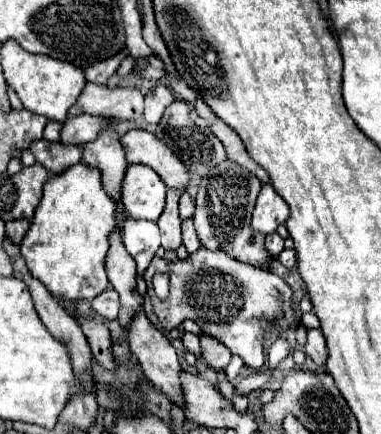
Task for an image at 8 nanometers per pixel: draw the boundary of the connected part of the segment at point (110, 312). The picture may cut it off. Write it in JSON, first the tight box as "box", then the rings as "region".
{"box":[91,288,119,320],"region":[[[107,288],[97,298],[91,300],[91,306],[99,316],[103,316],[107,320],[115,320],[117,312],[119,312],[119,294],[113,288]]]}

